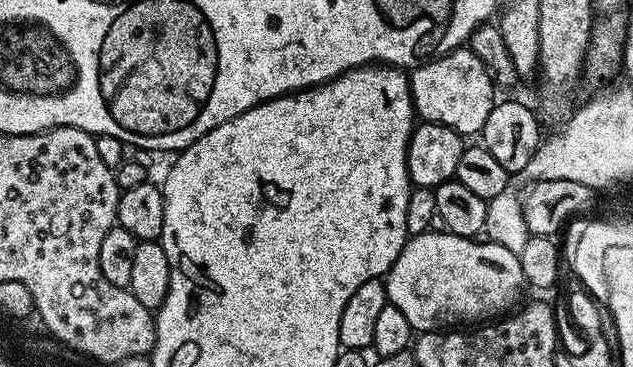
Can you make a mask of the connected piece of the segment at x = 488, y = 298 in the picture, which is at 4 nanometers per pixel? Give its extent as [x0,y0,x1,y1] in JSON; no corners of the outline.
[385,229,526,333]

